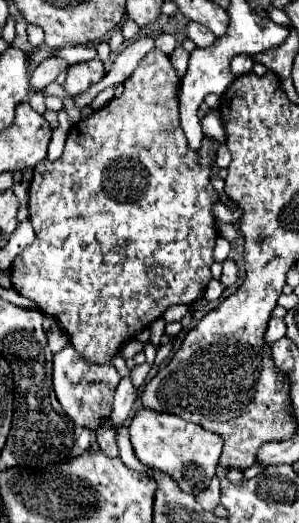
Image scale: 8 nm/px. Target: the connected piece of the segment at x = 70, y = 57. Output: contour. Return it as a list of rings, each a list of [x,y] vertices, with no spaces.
[[[68,45],[68,47],[62,47],[58,51],[52,51],[52,55],[58,55],[62,59],[66,59],[70,65],[74,65],[76,61],[88,61],[88,59],[94,59],[96,57],[96,49],[94,45]]]

